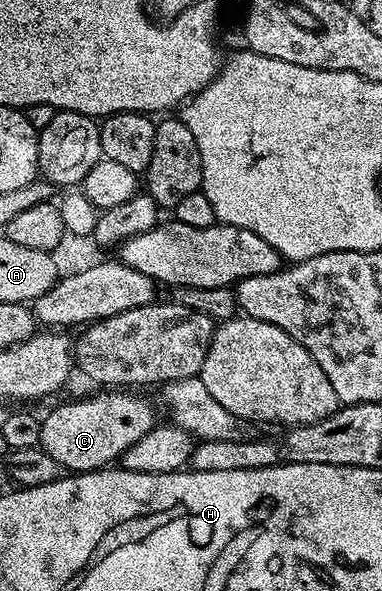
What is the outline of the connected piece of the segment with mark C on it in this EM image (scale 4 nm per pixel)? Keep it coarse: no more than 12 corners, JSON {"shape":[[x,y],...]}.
{"shape":[[98,390],[41,417],[70,474],[121,461],[156,423],[134,390]]}

